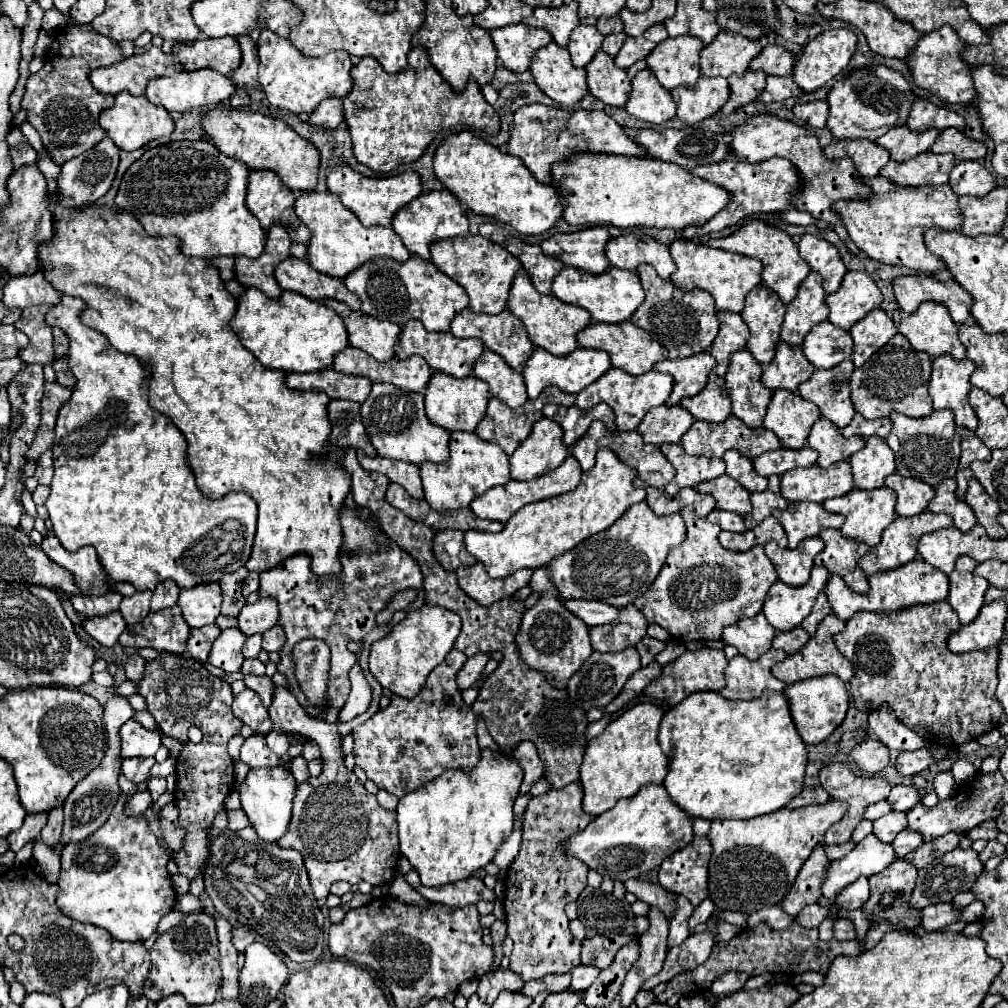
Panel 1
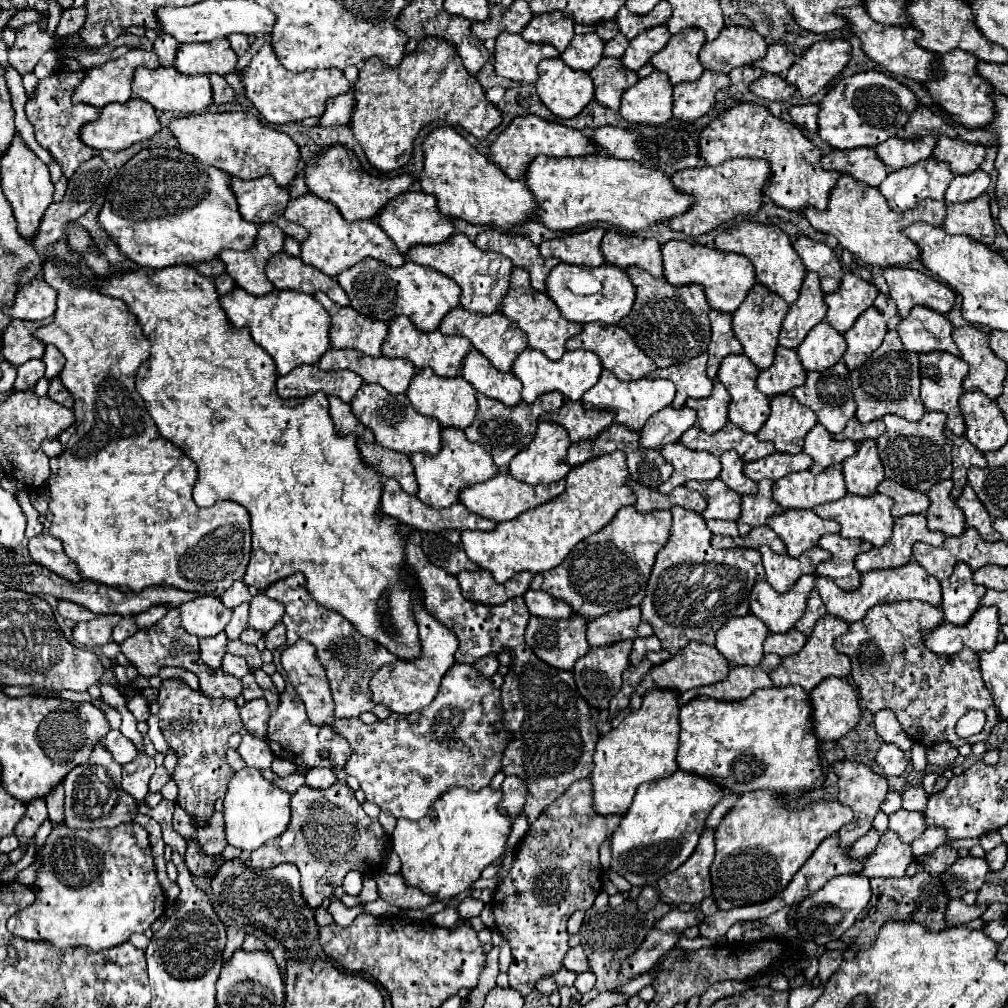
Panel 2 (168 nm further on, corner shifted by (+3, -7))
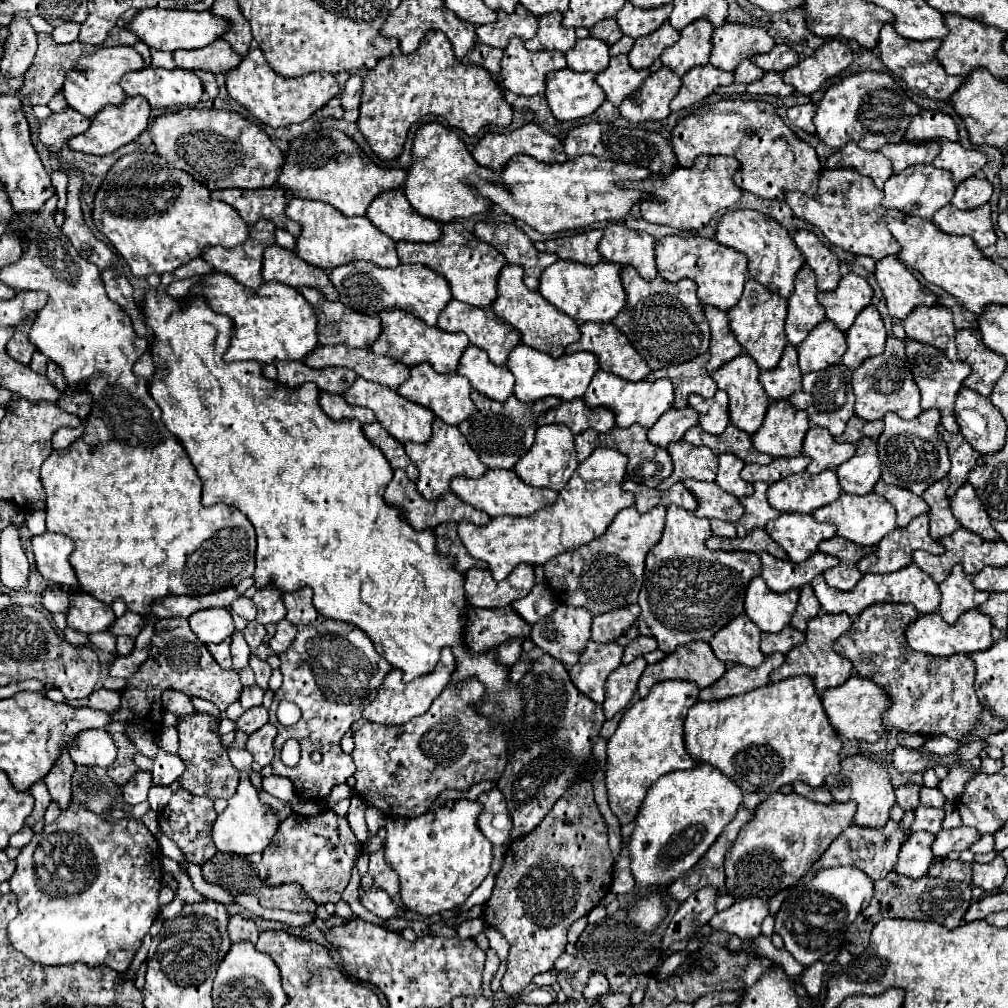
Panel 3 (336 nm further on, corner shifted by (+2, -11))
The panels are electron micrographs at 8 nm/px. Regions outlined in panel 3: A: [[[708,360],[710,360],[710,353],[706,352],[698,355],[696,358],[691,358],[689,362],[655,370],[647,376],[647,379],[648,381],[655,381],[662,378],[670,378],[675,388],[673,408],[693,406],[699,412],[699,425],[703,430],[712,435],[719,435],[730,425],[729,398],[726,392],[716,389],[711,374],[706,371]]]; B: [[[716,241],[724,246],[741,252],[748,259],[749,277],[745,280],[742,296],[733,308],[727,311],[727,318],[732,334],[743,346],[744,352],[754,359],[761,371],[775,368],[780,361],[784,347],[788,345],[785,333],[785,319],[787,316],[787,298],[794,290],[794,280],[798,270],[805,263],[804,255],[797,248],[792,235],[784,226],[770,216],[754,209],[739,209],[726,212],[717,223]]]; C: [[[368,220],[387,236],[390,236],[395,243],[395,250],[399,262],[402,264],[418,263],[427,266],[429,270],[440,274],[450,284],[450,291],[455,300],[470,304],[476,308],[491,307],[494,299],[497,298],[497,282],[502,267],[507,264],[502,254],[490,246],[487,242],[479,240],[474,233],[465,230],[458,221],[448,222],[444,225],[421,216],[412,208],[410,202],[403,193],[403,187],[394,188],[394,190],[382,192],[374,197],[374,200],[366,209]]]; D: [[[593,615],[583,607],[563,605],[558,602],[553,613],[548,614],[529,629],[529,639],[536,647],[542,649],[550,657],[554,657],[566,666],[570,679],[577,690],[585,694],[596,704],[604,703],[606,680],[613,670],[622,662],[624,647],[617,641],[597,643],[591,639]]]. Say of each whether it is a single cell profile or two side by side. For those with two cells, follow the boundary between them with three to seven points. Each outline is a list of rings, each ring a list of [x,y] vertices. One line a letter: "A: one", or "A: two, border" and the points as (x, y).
A: two, border (717, 390), (709, 398), (692, 393), (687, 398), (689, 405)
B: two, border (748, 278), (759, 281), (767, 289), (786, 299)
C: two, border (441, 225), (441, 233), (433, 241), (417, 242), (399, 239), (395, 243)
D: two, border (591, 639), (579, 654), (569, 669)

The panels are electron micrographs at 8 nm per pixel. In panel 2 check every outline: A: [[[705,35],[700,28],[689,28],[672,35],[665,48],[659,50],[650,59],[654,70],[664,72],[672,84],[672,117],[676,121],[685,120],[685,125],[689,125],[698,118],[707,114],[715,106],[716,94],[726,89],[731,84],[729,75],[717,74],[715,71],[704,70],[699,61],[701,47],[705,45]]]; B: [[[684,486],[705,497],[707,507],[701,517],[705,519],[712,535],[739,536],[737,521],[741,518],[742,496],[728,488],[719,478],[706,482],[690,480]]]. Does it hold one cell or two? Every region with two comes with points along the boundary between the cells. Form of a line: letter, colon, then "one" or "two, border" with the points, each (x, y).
A: two, border (704, 70), (693, 81), (684, 81), (674, 87)
B: two, border (705, 520), (719, 518), (736, 521)

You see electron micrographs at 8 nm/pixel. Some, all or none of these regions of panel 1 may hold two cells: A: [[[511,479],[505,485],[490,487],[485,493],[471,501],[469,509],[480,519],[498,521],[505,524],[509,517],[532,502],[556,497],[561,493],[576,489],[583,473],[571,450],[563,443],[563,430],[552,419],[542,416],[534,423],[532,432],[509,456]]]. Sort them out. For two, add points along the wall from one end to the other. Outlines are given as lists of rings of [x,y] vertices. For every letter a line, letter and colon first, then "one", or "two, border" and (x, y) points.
A: two, border (570, 454), (556, 468), (531, 480), (511, 479)

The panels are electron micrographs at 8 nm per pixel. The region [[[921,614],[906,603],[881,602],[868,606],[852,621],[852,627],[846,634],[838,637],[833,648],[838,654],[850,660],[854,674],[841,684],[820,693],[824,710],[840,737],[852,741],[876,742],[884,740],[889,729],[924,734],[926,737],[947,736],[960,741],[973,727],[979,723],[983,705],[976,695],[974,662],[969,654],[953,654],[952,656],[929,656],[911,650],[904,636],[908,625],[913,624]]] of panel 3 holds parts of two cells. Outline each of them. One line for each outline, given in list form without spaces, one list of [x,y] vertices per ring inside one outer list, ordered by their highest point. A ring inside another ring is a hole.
[[[891,602],[872,604],[853,619],[852,627],[846,634],[838,637],[833,648],[852,662],[854,674],[875,682],[890,696],[890,708],[883,716],[889,730],[897,729],[897,731],[912,734],[924,734],[926,737],[943,735],[960,741],[979,723],[980,713],[983,711],[983,705],[978,700],[976,687],[974,687],[975,665],[969,654],[939,657],[911,650],[906,643],[904,632],[920,615],[911,604]]]
[[[857,674],[850,675],[850,678],[841,684],[820,693],[824,710],[832,723],[834,730],[840,737],[847,738],[852,741],[876,742],[876,740],[884,740],[885,732],[888,730],[884,722],[884,714],[890,708],[890,696],[877,686],[875,682],[871,682]]]

